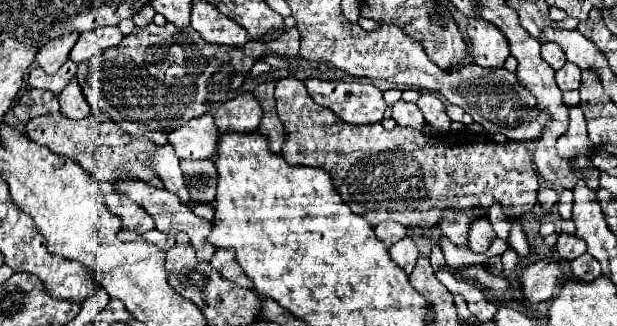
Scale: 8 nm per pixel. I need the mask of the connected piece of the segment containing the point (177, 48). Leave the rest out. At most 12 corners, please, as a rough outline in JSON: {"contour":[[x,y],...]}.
{"contour":[[136,28],[78,66],[92,104],[158,146],[298,36],[214,48]]}

